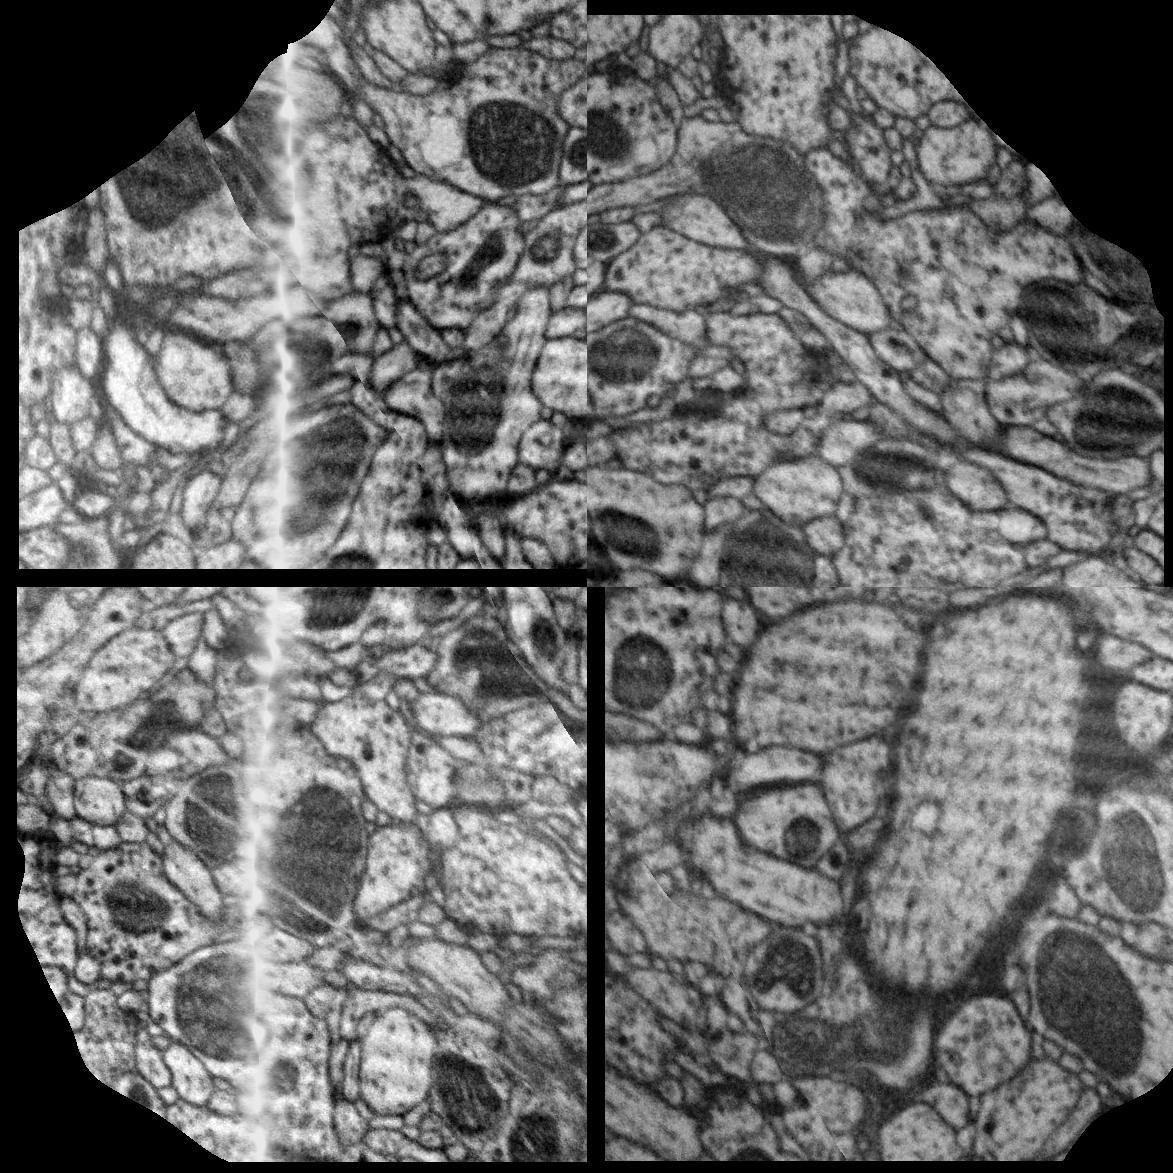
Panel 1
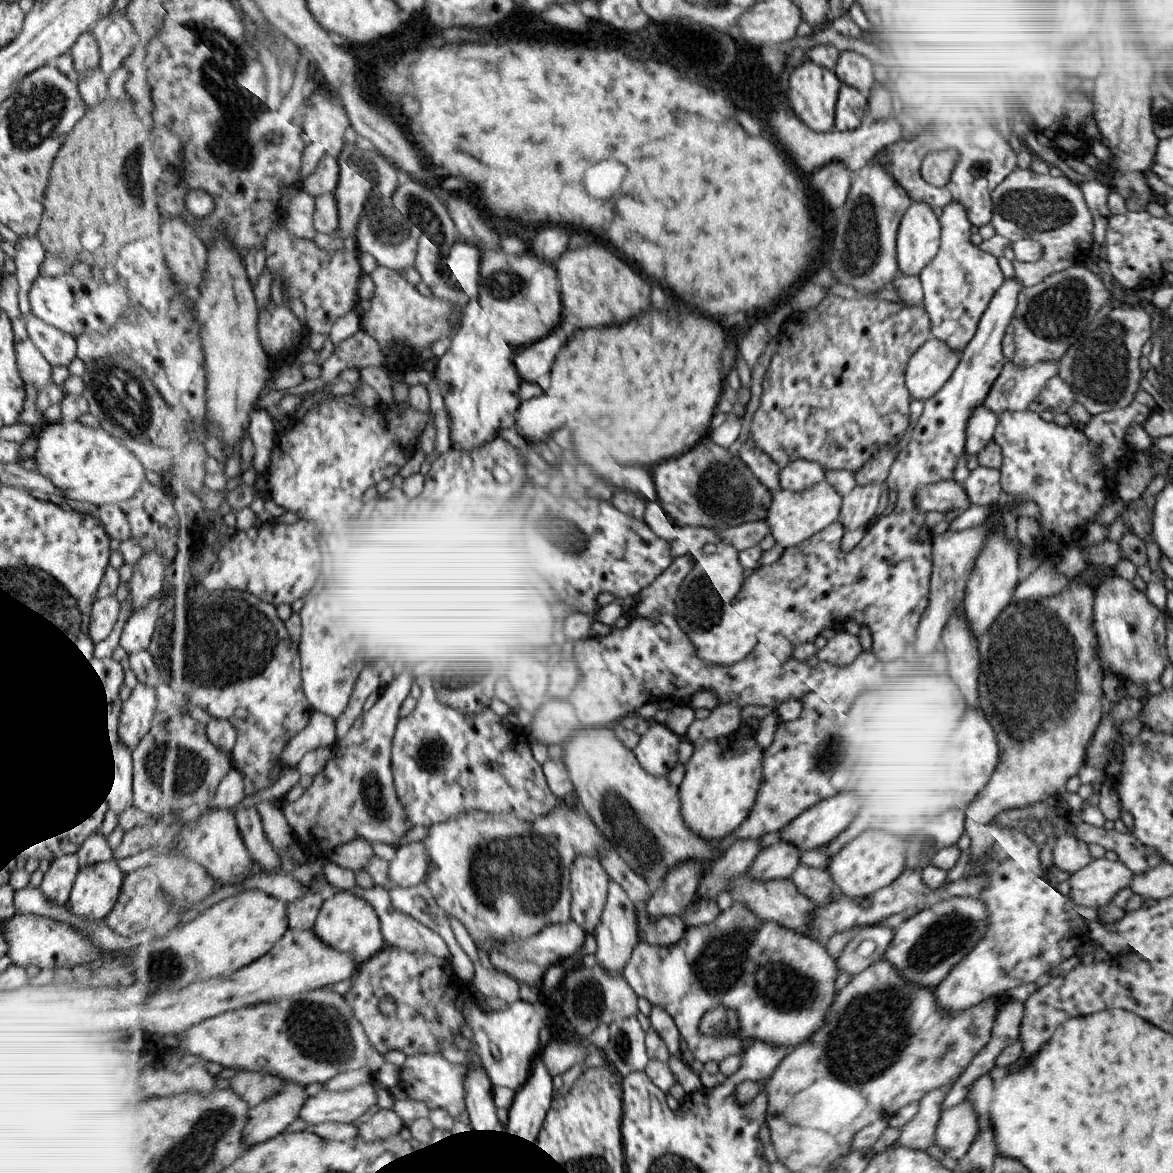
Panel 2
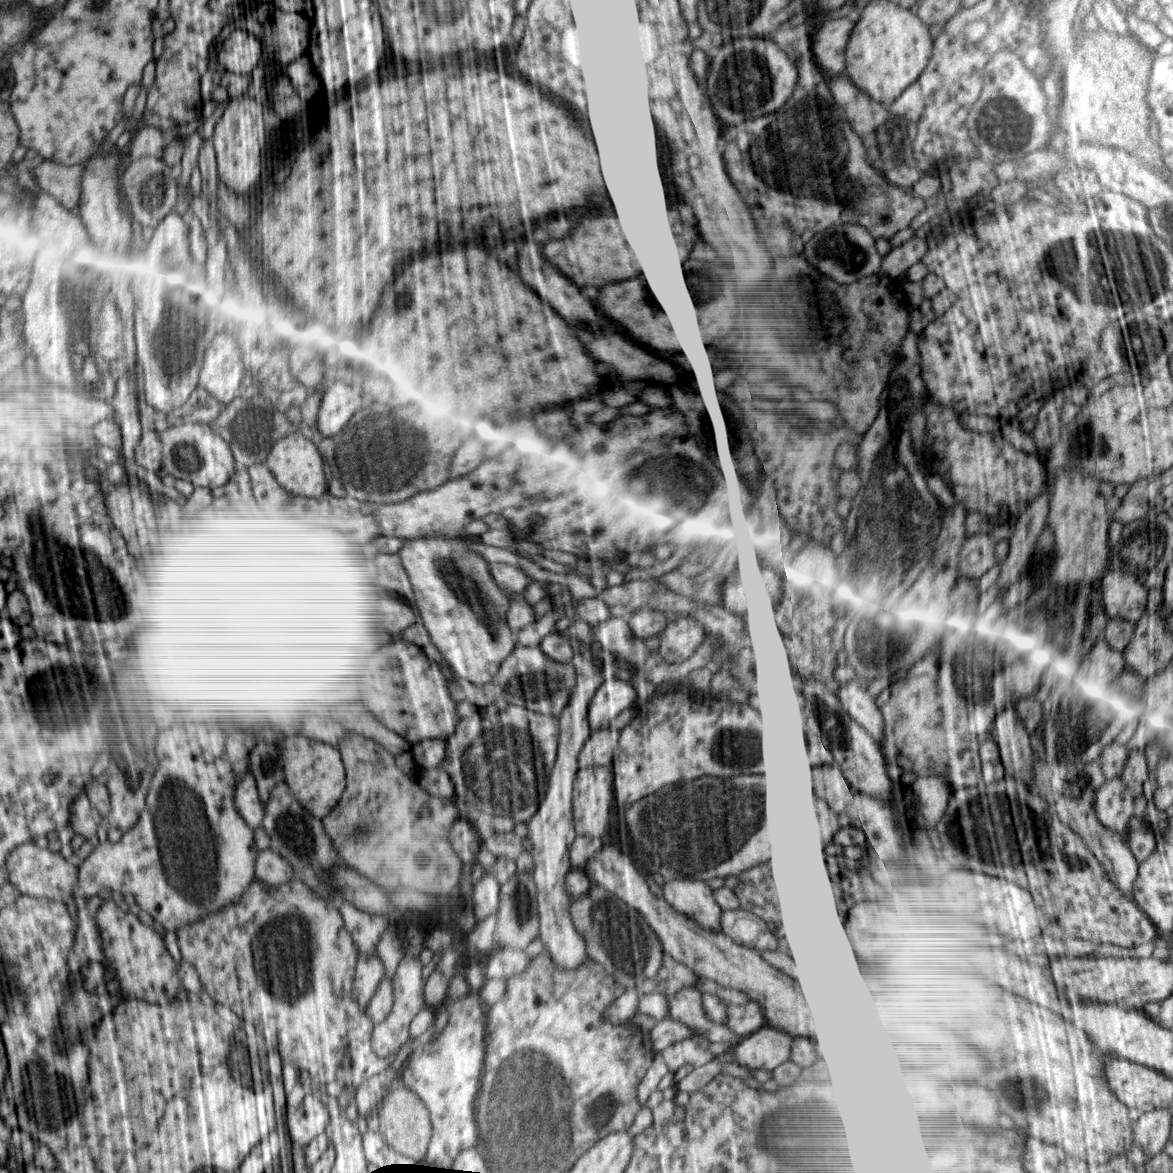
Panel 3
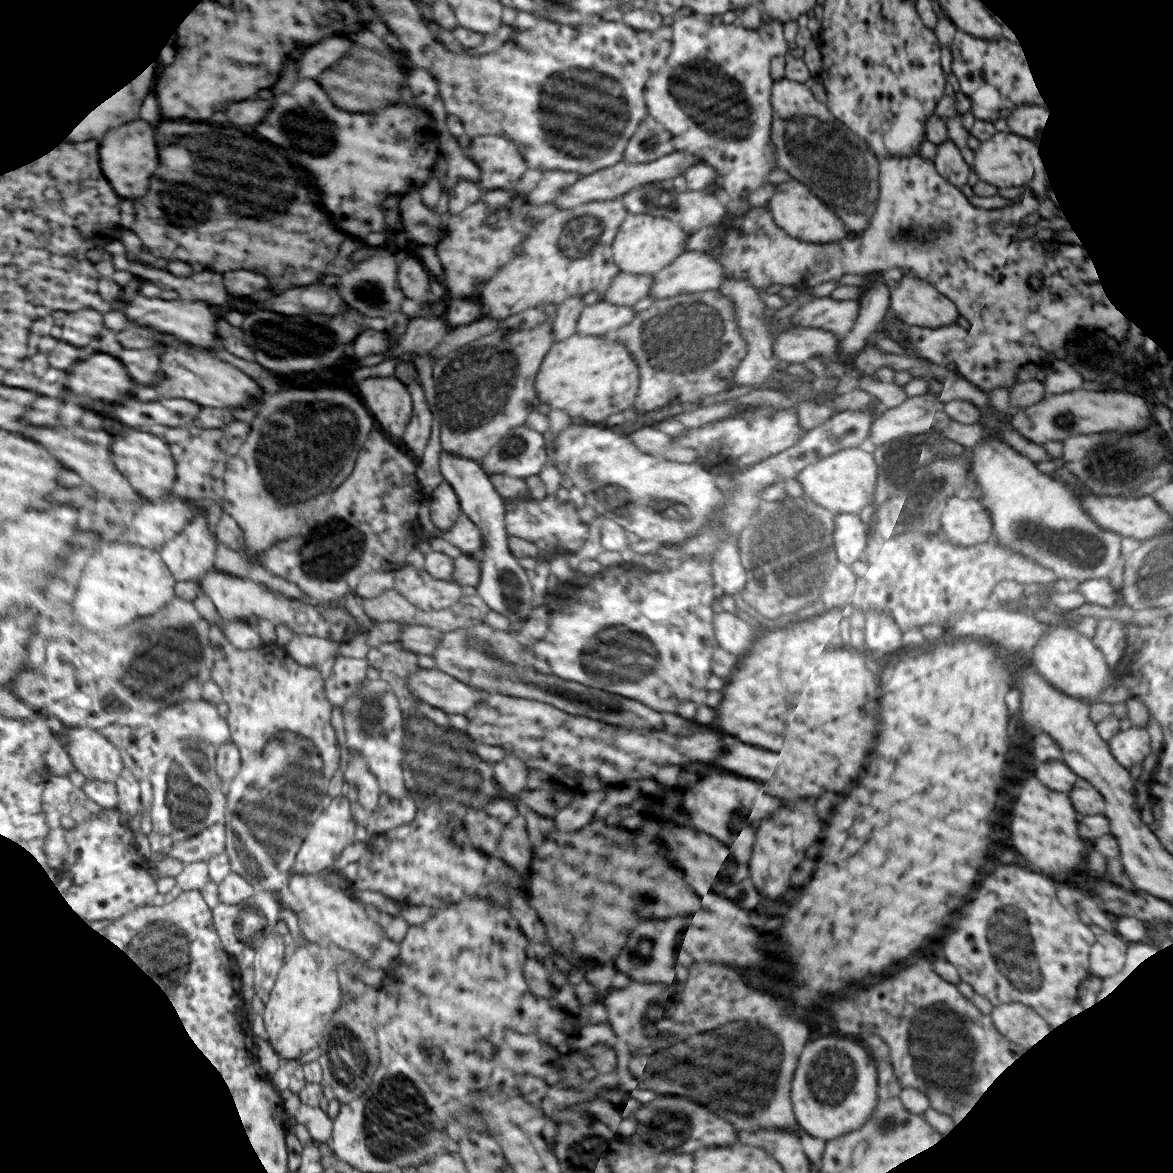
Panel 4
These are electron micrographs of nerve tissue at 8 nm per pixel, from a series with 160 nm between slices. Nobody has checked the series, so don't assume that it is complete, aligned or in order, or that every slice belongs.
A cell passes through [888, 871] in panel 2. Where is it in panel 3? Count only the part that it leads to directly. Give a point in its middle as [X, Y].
[313, 771]

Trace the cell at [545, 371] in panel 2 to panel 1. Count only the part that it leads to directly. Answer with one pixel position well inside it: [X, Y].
[772, 763]

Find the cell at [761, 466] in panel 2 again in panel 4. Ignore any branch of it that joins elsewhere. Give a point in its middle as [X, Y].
[842, 583]

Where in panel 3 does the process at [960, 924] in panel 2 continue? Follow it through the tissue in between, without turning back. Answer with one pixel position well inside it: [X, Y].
[270, 869]

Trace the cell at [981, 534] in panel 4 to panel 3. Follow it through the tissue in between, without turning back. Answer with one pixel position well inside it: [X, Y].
[221, 371]

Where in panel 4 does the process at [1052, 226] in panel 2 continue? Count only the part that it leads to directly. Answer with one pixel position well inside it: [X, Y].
[1161, 569]

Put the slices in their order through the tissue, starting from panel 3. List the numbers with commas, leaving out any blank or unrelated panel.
3, 4, 1, 2

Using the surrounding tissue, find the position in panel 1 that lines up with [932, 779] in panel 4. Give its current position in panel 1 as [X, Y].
[1013, 705]

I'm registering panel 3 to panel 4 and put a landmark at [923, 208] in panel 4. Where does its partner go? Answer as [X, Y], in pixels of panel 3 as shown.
[65, 607]

